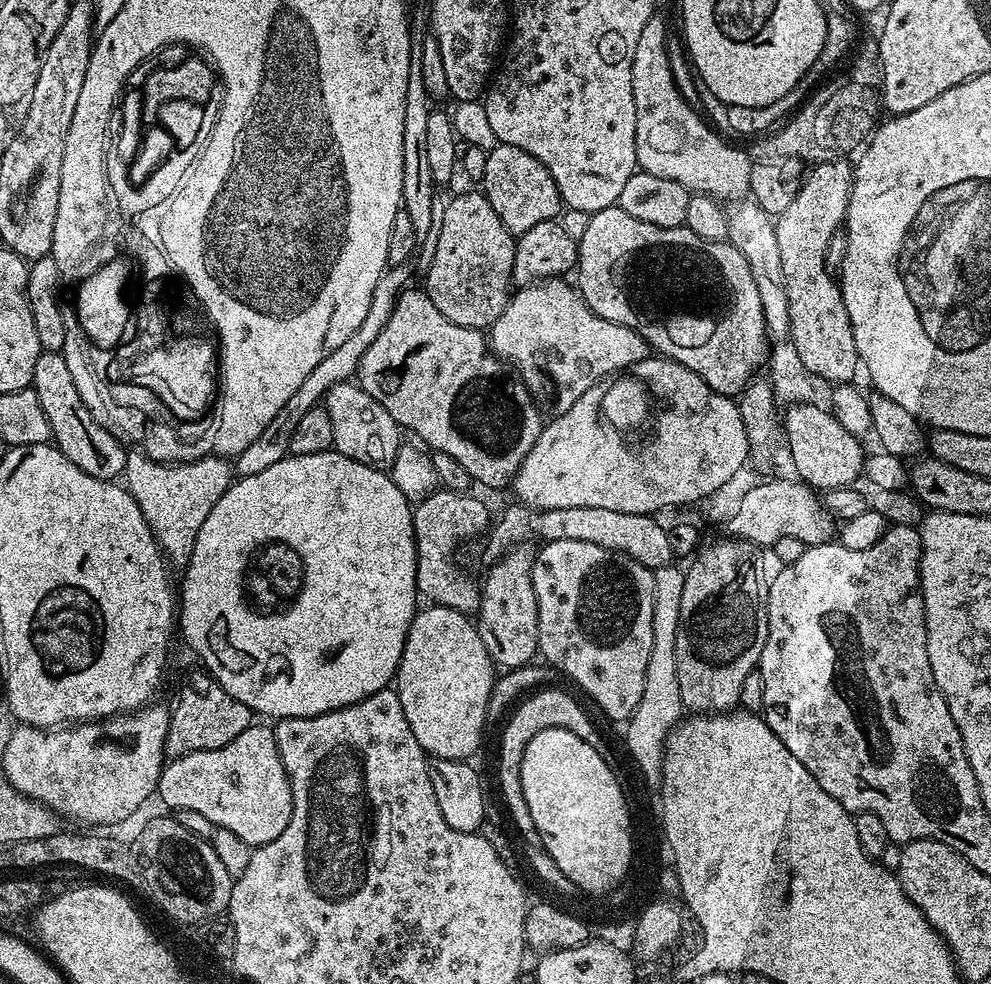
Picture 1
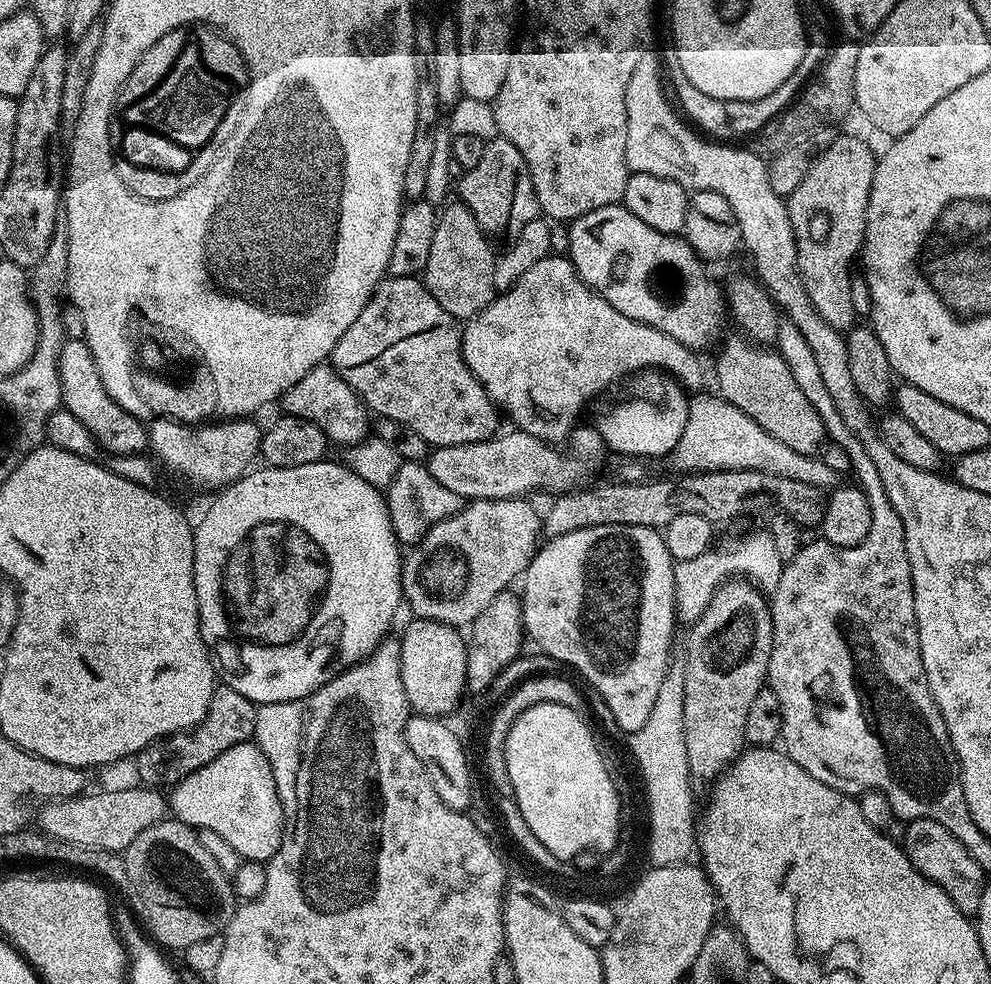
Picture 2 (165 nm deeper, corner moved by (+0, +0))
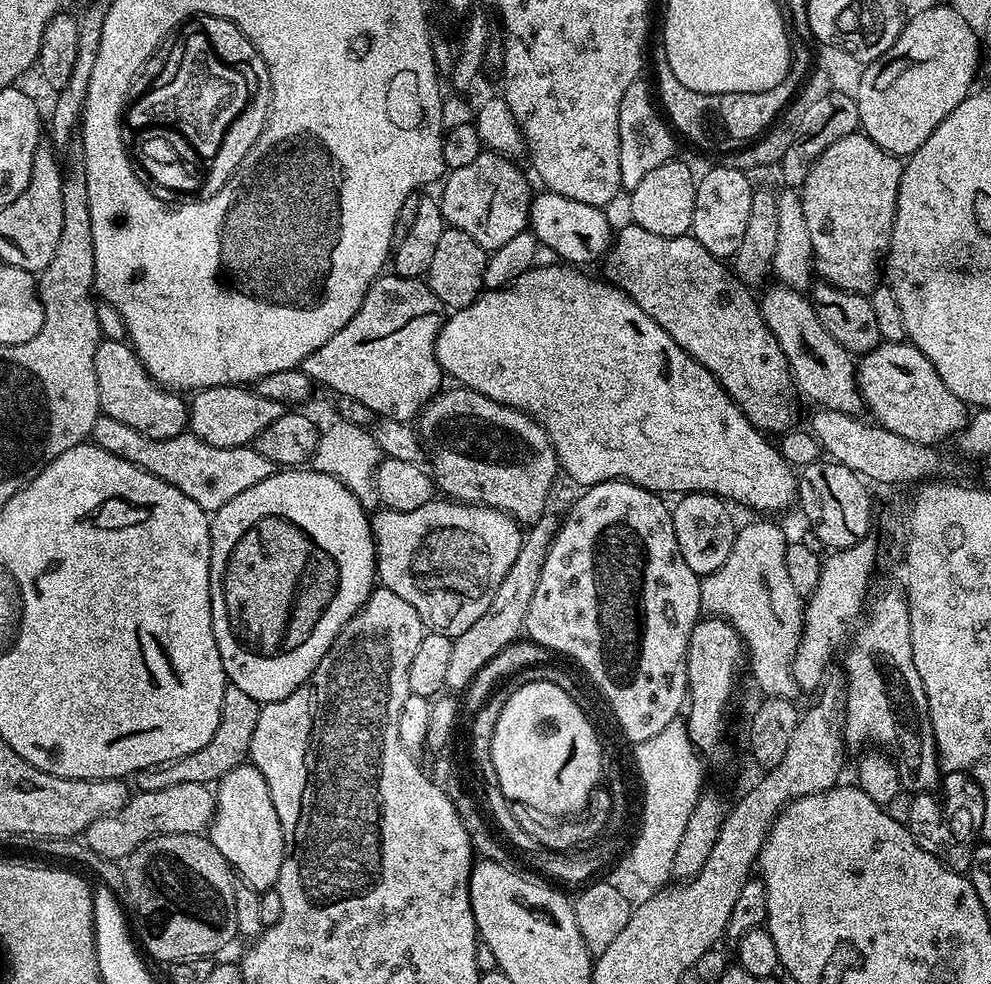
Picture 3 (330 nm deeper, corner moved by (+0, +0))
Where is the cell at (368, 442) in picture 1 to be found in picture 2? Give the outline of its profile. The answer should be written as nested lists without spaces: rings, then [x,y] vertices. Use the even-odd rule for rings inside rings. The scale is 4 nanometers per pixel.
[[[325,362],[314,366],[314,370],[306,374],[306,378],[298,378],[298,382],[294,382],[294,386],[290,386],[290,390],[284,392],[283,404],[283,411],[287,415],[301,416],[314,422],[314,426],[318,426],[318,430],[326,433],[333,445],[349,446],[369,439],[369,407],[360,399],[359,394],[336,373],[331,363]]]

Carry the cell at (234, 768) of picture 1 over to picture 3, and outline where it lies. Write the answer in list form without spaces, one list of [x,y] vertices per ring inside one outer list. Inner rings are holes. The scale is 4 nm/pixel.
[[[245,762],[223,776],[215,785],[214,791],[216,813],[206,829],[208,839],[214,846],[218,846],[218,854],[226,858],[233,873],[246,881],[254,891],[262,893],[268,888],[276,887],[284,861],[284,831],[282,822],[278,822],[278,810],[274,810],[274,801],[270,798],[270,786],[266,786],[266,778],[262,778],[262,774],[253,764]]]

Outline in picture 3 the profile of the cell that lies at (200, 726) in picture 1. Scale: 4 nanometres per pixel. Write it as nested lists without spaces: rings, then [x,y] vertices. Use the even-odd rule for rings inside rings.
[[[228,684],[222,694],[222,714],[218,722],[218,730],[214,730],[214,738],[202,746],[202,750],[194,750],[194,754],[186,754],[186,758],[171,760],[168,764],[157,764],[155,768],[143,768],[134,774],[136,788],[141,792],[157,792],[166,790],[166,786],[178,786],[182,782],[198,782],[209,786],[215,785],[230,770],[248,760],[250,738],[254,738],[254,726],[258,726],[258,714],[262,705],[260,701],[250,698],[250,694],[238,690],[238,686]]]

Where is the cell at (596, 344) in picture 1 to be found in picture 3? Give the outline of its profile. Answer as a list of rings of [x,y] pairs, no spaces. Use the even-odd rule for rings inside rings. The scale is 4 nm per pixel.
[[[560,262],[545,268],[533,266],[522,273],[511,286],[485,290],[470,306],[455,309],[445,319],[436,339],[436,357],[441,369],[447,375],[449,372],[456,379],[453,381],[457,385],[478,394],[486,394],[486,398],[494,398],[494,402],[499,404],[517,408],[542,425],[554,446],[556,463],[563,475],[565,472],[579,486],[601,484],[607,480],[625,480],[657,494],[708,492],[733,505],[745,504],[746,507],[753,508],[756,514],[784,512],[791,504],[793,507],[798,500],[798,476],[793,466],[784,460],[779,447],[775,443],[768,444],[769,437],[741,414],[739,406],[727,396],[716,377],[707,372],[693,356],[686,354],[686,350],[682,350],[682,346],[678,346],[678,342],[674,342],[674,338],[670,338],[670,334],[666,334],[666,330],[662,330],[662,326],[658,326],[658,322],[654,322],[654,318],[650,318],[650,314],[646,314],[646,310],[635,304],[622,289],[603,279],[600,281],[592,276],[583,276],[580,272],[583,271]]]

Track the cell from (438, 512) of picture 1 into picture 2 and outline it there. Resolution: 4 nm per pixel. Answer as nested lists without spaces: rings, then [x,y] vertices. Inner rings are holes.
[[[404,462],[386,489],[386,499],[392,529],[404,546],[417,544],[434,525],[458,514],[462,507],[460,496],[454,490],[446,490],[423,463]]]

